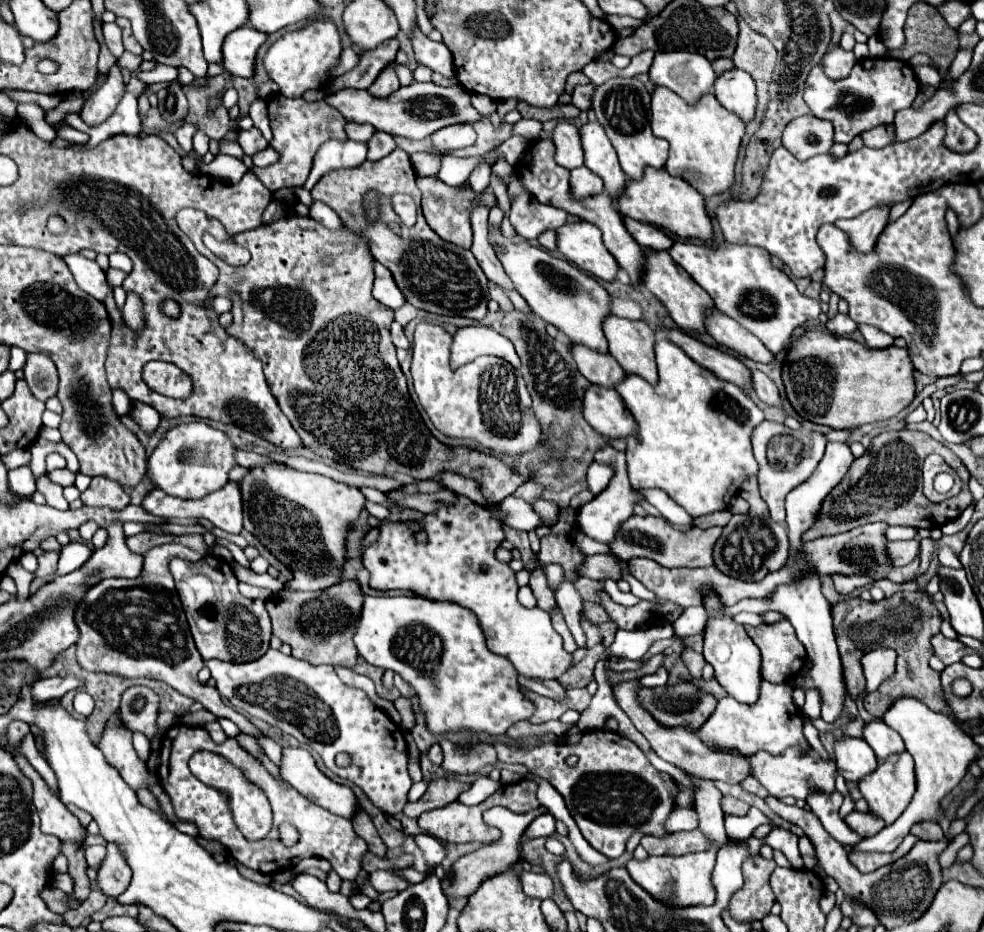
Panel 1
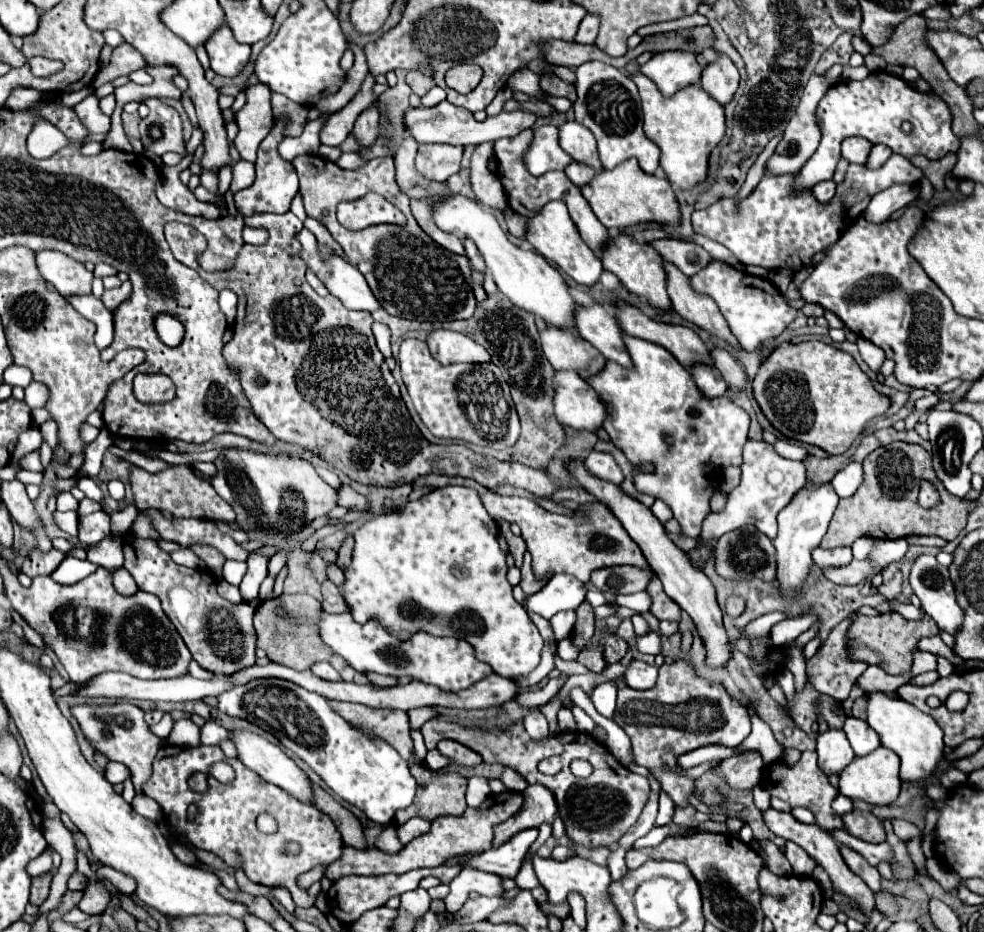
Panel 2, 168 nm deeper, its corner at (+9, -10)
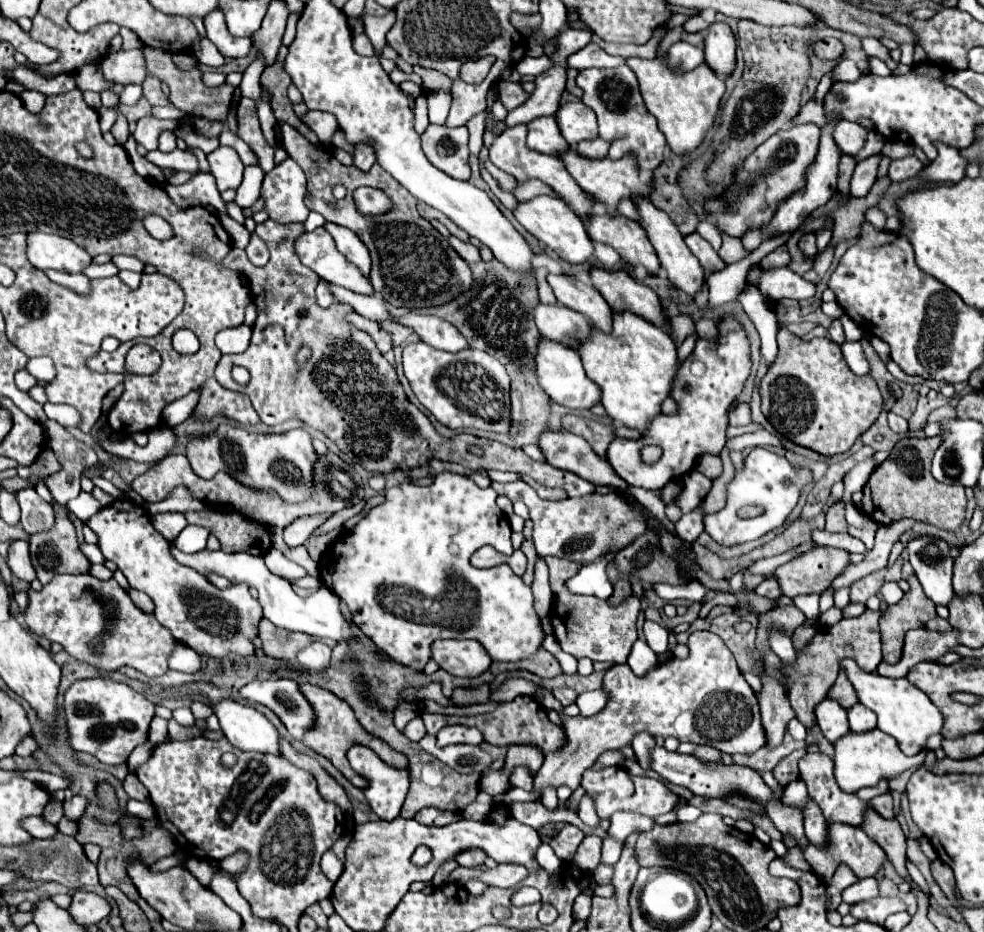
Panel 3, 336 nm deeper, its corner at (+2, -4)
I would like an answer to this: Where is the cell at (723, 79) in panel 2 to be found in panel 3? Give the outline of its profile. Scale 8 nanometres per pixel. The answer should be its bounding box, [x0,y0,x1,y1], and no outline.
[705,22,737,80]

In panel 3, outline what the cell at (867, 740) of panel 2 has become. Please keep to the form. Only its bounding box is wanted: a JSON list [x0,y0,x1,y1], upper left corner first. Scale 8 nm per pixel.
[847,704,877,734]

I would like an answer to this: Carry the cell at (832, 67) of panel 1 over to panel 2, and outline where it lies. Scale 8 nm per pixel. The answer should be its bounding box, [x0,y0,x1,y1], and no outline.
[766,76,830,176]

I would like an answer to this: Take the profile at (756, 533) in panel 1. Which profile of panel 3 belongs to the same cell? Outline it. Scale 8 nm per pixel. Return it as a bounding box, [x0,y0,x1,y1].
[755,577,782,600]

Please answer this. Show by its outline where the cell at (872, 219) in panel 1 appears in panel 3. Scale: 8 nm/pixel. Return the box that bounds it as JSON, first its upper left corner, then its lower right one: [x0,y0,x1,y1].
[919,144,967,182]

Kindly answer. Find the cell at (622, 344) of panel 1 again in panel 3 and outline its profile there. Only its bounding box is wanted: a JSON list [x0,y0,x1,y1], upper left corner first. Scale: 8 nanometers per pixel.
[547,274,613,334]

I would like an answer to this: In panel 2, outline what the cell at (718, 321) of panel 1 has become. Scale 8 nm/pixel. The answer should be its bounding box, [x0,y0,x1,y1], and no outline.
[662,260,740,348]

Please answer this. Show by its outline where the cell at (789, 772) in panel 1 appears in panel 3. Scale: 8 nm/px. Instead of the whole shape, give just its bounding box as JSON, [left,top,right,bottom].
[799,752,867,826]

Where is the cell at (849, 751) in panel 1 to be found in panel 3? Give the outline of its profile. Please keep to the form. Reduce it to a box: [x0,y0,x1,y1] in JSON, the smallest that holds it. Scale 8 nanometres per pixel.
[815,698,851,744]

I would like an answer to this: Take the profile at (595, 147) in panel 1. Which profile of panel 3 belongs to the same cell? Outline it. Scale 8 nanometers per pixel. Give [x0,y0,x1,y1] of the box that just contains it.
[555,102,597,146]

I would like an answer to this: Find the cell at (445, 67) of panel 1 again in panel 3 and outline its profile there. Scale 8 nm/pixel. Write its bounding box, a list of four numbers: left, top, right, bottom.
[427,90,451,124]

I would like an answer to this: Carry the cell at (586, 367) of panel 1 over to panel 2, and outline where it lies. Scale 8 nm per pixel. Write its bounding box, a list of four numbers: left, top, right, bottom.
[540,324,606,380]

